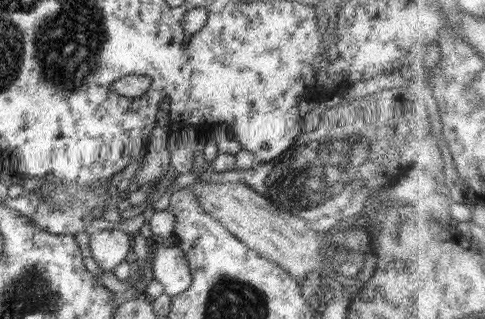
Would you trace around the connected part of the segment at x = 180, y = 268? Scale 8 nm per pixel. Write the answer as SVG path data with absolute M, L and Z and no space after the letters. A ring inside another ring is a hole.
M156 244L151 261L153 277L164 287L164 293L178 296L191 285L189 262L177 245Z

